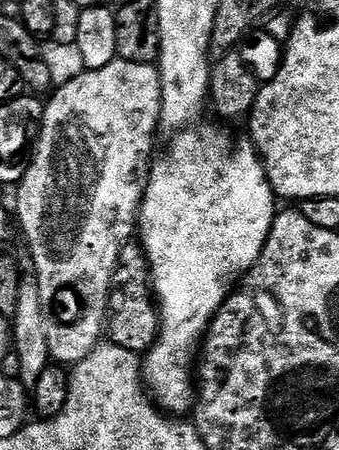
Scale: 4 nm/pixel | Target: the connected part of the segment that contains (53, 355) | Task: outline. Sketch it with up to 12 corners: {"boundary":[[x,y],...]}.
{"boundary":[[162,77],[49,96],[16,187],[58,365],[103,342]]}

